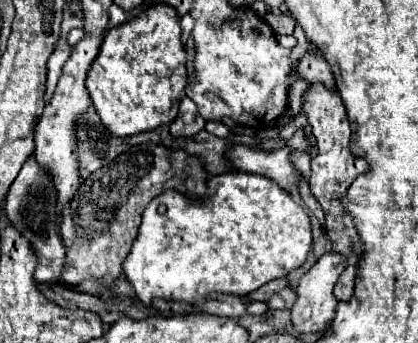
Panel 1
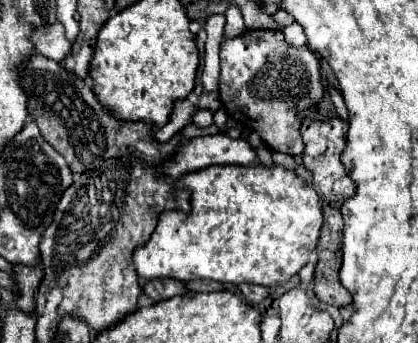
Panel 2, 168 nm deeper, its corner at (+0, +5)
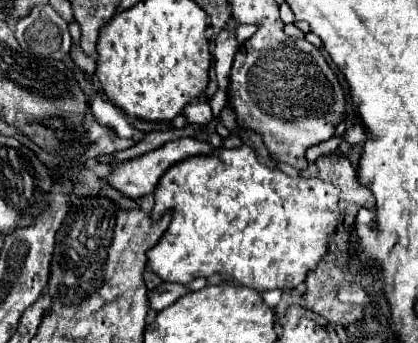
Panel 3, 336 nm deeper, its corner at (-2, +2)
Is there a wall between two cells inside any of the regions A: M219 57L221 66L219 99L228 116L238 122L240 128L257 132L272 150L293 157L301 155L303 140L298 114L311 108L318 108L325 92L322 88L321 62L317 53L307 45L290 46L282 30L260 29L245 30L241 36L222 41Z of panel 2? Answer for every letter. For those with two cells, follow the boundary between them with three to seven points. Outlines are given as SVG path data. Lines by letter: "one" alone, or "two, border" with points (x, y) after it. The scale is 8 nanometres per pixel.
A: one

